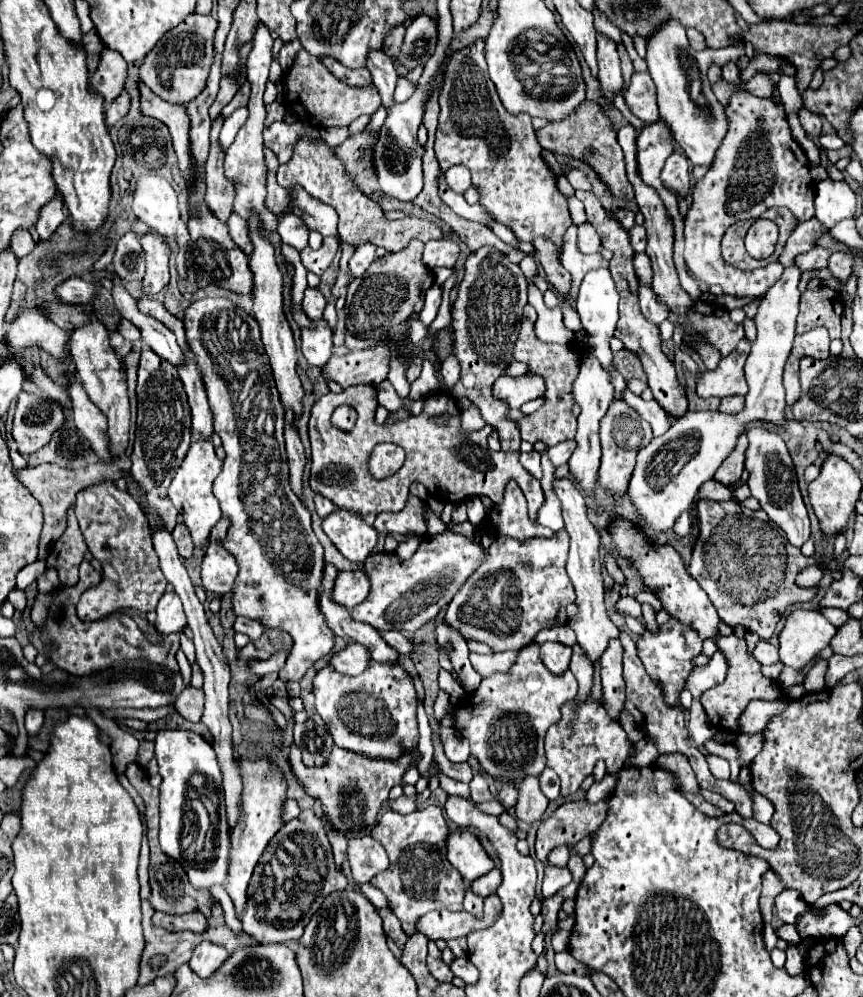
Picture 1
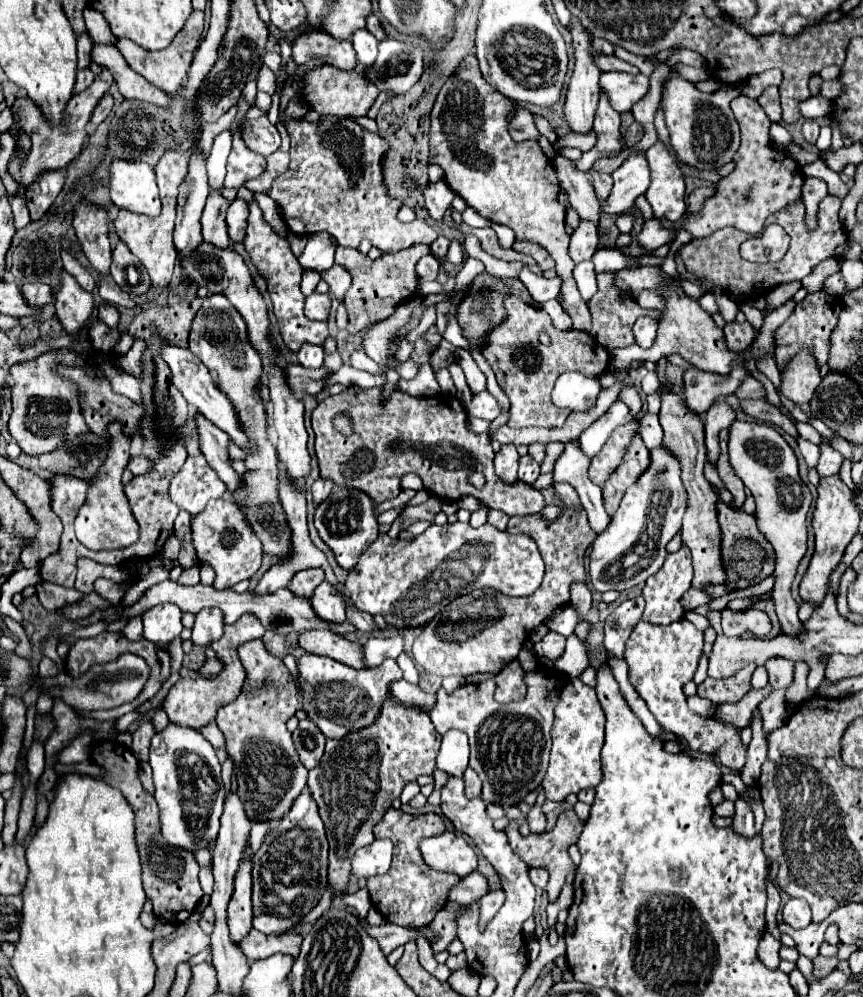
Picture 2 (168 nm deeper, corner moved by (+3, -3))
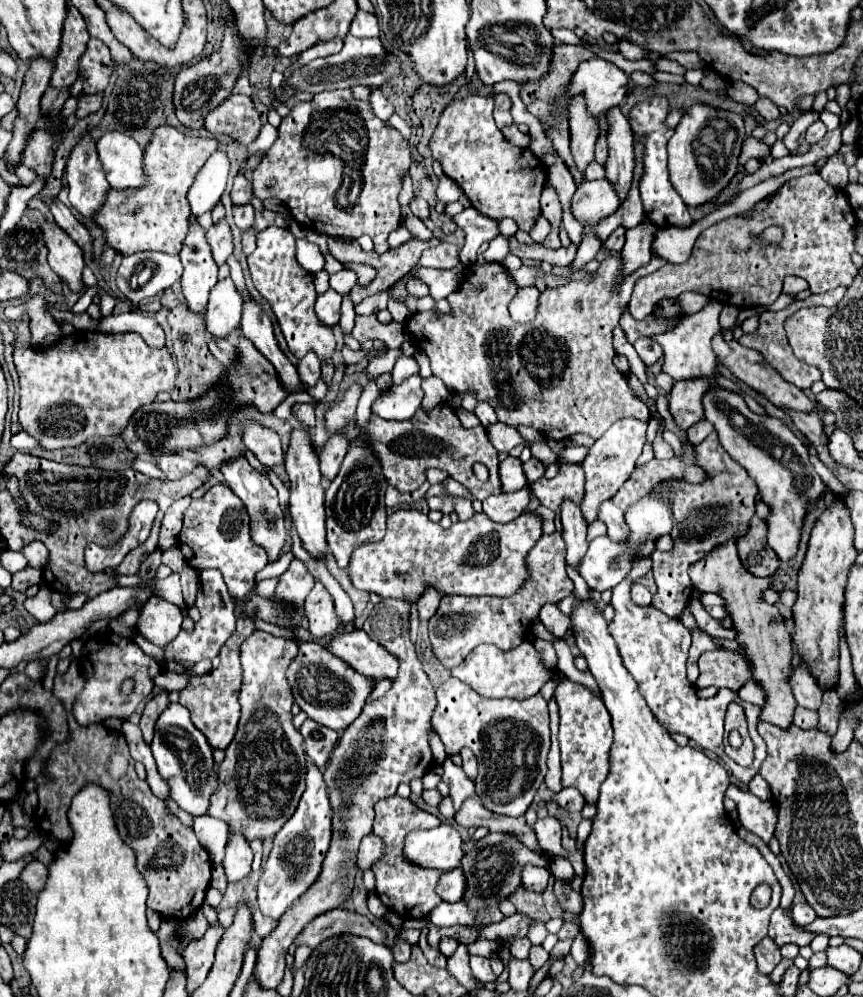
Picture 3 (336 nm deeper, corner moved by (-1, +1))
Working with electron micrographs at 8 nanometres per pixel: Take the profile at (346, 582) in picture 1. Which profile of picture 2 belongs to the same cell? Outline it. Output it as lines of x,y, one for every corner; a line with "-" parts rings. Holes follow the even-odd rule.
322,582
314,594
312,594
312,606
314,612
334,624
342,624
346,622
346,600
344,596
340,596
340,590
334,588
330,582

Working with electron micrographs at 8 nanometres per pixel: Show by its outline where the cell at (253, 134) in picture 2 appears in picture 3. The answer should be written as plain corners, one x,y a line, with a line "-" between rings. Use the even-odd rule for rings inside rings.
230,94
220,106
208,112
204,128
210,134
222,134
240,144
250,144
260,132
260,114
248,96

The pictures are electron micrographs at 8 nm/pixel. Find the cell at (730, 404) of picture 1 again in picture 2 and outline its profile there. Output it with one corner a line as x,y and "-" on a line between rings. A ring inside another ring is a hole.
740,400
740,408
742,408
748,416
752,416
752,418
756,418
756,420
770,422
770,424
782,428
784,432
788,432
790,436
798,436
798,432
796,432
796,428
794,428
792,420
786,418
776,406
768,404
766,400

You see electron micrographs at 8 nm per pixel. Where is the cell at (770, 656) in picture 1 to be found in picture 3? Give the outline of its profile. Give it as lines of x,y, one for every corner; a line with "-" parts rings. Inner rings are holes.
796,664
796,672
792,676
792,692
798,706
804,706
808,710
818,710
822,704
822,690
808,676
808,672
804,672
804,664

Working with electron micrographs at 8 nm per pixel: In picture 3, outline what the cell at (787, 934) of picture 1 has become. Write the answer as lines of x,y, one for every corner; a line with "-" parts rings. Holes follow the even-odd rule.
764,938
762,942
758,942
756,948
754,948
754,952
756,952
756,960
758,960
758,970
762,974
772,974
772,970
782,960
780,948
770,938

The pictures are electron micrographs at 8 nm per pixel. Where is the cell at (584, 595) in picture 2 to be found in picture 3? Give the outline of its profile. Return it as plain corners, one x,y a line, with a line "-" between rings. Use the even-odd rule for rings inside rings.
572,500
562,502
562,512
560,512
560,522
564,526
564,540
566,540
566,562
574,568
578,568
578,562
582,560
584,552
588,550
588,540
586,540
586,524
582,518
580,508

